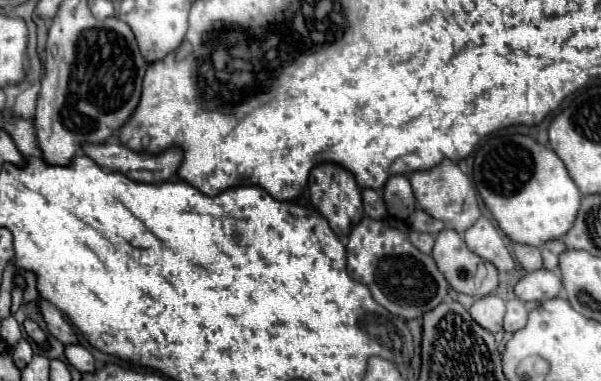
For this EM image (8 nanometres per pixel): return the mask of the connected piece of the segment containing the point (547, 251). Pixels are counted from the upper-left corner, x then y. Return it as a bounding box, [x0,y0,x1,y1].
[541,240,567,270]

